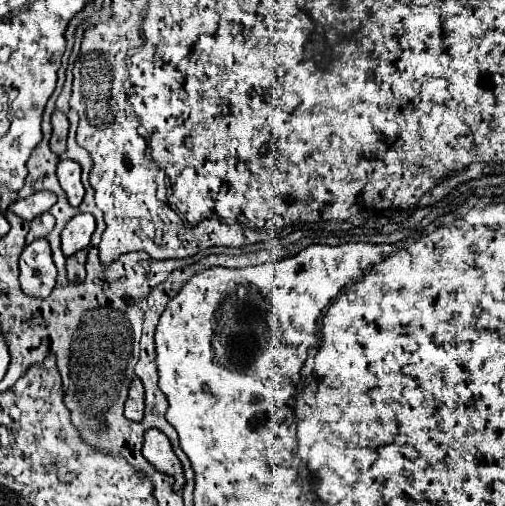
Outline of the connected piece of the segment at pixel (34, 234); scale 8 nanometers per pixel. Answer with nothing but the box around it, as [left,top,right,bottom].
[27,213,55,245]

